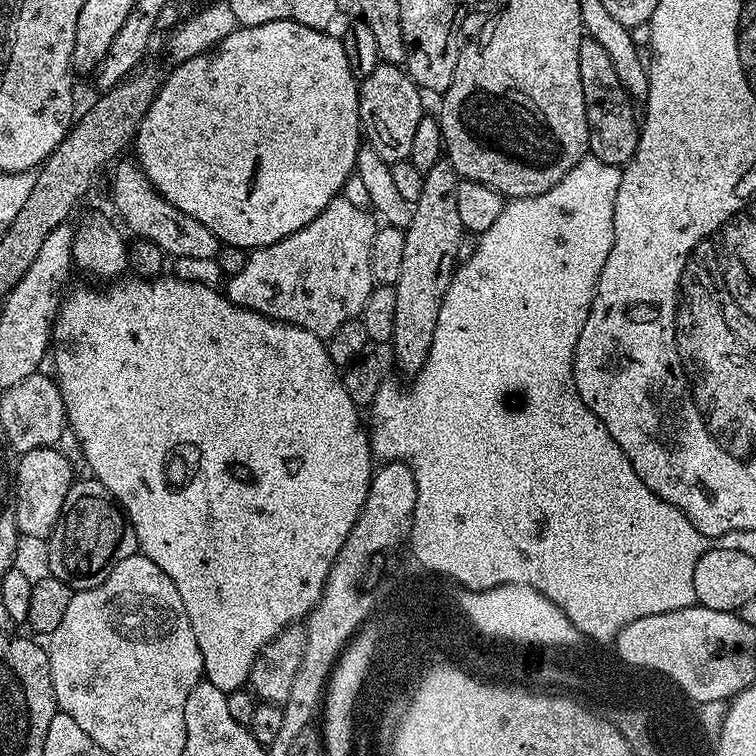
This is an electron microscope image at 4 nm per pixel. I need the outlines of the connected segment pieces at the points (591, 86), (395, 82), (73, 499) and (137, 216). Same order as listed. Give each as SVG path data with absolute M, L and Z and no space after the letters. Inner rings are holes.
M585 38L580 42L578 50L578 74L585 80L584 82L584 105L586 106L586 118L588 119L588 146L592 150L600 150L596 148L625 148L631 150L638 146L640 141L640 124L638 116L632 112L624 112L623 104L626 101L626 93L619 84L609 82L609 84L595 84L592 80L609 79L612 76L612 63L610 62L610 54L606 54L606 50L602 50L602 46L598 46L598 42L594 42L590 38Z
M383 62L377 64L369 76L363 77L358 87L363 139L371 148L378 150L384 160L395 162L408 159L418 122L426 114L421 89L417 88L401 65Z
M95 478L77 479L66 494L66 502L62 502L62 514L54 526L52 535L47 541L49 552L49 570L54 578L66 582L73 590L93 588L108 577L108 571L122 558L137 555L140 543L136 531L132 529L124 514L123 508L115 498Z
M119 161L112 176L112 202L128 226L127 231L137 239L148 240L167 256L202 262L213 261L221 242L212 231L207 230L198 219L190 218L179 211L144 177L138 164L133 161ZM131 231L131 232L130 232Z

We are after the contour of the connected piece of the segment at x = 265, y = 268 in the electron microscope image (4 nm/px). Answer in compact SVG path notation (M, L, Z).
M343 198L332 200L309 224L302 226L302 230L268 248L251 249L242 270L227 277L227 298L238 306L269 316L272 320L297 324L299 328L310 330L321 338L330 337L342 322L357 319L366 306L366 298L370 298L374 287L370 270L370 246L374 242L377 227L377 221L367 207L359 208Z

